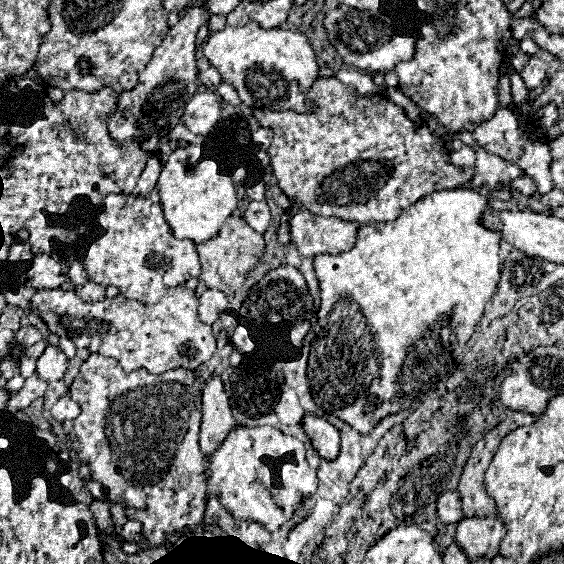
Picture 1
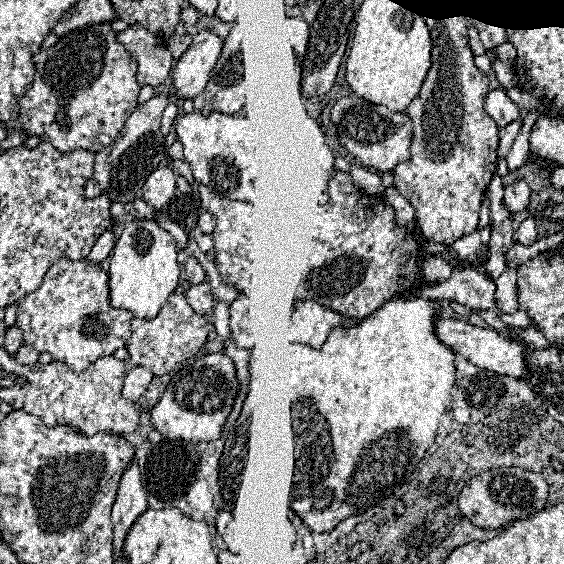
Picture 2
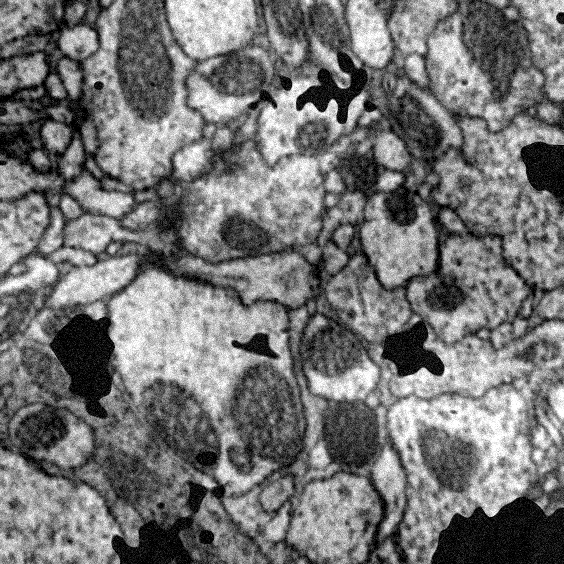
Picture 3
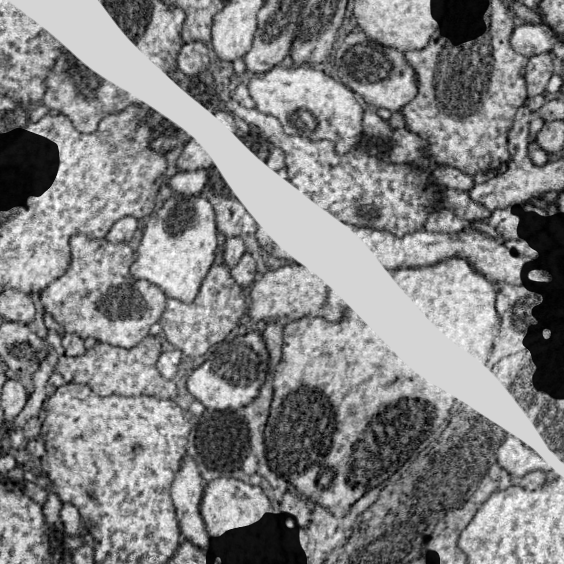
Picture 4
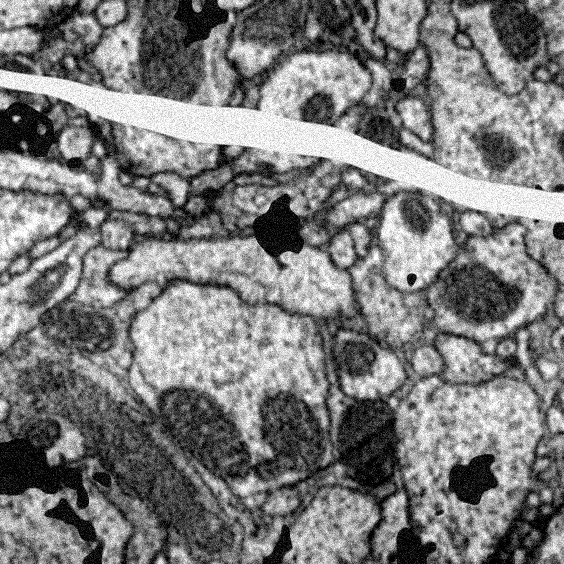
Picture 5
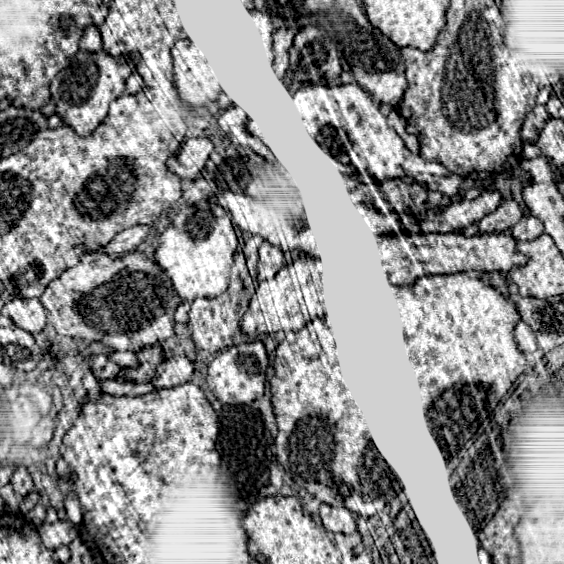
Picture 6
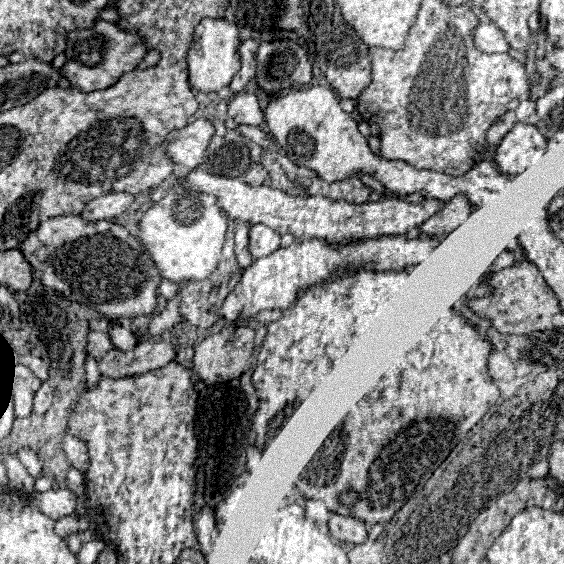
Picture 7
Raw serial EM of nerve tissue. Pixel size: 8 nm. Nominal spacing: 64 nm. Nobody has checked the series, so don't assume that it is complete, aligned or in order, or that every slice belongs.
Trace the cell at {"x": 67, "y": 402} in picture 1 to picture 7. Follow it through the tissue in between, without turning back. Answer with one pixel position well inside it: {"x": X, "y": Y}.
{"x": 44, "y": 399}

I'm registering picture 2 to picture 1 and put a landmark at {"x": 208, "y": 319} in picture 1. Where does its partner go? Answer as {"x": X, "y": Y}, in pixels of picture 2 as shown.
{"x": 135, "y": 393}

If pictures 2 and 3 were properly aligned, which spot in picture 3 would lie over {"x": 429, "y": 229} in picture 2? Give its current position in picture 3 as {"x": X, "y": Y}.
{"x": 150, "y": 174}

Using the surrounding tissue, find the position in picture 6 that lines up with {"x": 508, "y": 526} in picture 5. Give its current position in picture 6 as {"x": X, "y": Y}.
{"x": 92, "y": 542}

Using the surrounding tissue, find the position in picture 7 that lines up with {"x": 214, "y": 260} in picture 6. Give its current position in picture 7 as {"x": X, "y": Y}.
{"x": 201, "y": 243}

